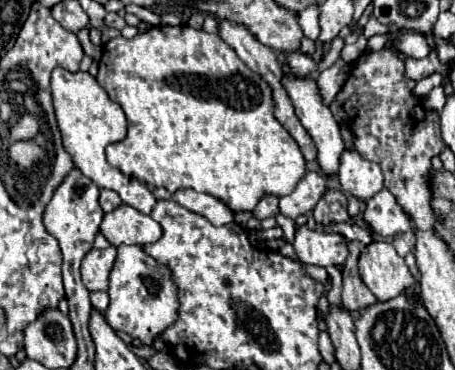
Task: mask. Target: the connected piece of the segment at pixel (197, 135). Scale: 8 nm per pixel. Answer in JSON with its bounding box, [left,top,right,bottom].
[97,25,305,211]

